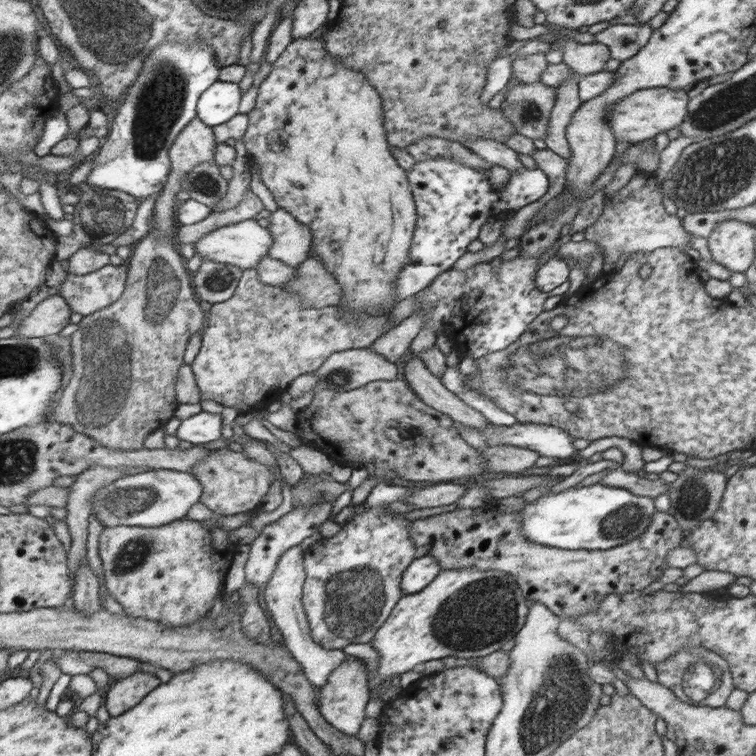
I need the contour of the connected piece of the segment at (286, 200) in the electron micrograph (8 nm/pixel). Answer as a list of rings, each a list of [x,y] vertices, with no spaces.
[[[305,37],[292,40],[272,62],[272,69],[258,88],[255,106],[248,113],[250,124],[243,140],[247,152],[252,156],[254,165],[258,166],[260,180],[269,188],[275,204],[279,209],[286,210],[296,222],[309,229],[312,238],[309,253],[314,253],[322,265],[329,270],[329,273],[335,276],[342,290],[342,300],[340,304],[337,304],[337,308],[348,321],[355,322],[362,314],[366,314],[368,317],[384,314],[387,316],[387,312],[394,307],[395,303],[399,302],[396,297],[391,297],[395,296],[393,293],[394,280],[407,262],[413,228],[415,228],[415,220],[417,220],[407,172],[400,167],[398,162],[395,162],[396,158],[389,154],[389,148],[385,142],[386,132],[383,132],[383,126],[381,126],[381,100],[365,78],[351,78],[351,76],[361,76],[356,72],[357,70],[346,67],[341,59],[331,57],[326,51],[324,43],[320,42],[318,38]]]

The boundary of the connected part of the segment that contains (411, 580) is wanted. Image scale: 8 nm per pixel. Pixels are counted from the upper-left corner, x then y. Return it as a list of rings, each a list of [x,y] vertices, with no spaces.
[[[417,557],[400,578],[403,595],[418,593],[429,584],[441,570],[435,558]]]

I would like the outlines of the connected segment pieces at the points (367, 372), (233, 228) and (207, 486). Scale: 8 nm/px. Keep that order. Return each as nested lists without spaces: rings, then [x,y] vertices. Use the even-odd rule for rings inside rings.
[[[369,347],[334,352],[314,370],[317,389],[346,391],[377,380],[393,380],[395,364]]]
[[[245,220],[237,224],[223,226],[207,234],[195,243],[195,250],[201,254],[202,261],[212,260],[234,264],[242,269],[255,269],[261,259],[268,254],[272,242],[272,236],[266,228],[261,228],[255,220]]]
[[[247,444],[242,449],[242,452],[233,452],[225,445],[216,445],[213,455],[203,459],[192,471],[197,478],[200,478],[199,482],[203,486],[202,504],[215,515],[258,511],[262,504],[261,499],[275,480],[270,469],[277,464],[274,456],[266,450],[263,444]]]

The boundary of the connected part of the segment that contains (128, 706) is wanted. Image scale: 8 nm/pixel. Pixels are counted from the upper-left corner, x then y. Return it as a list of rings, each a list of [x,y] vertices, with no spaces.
[[[141,670],[129,678],[115,681],[108,687],[104,693],[104,705],[112,717],[121,716],[137,707],[161,683],[162,680],[156,674]]]

